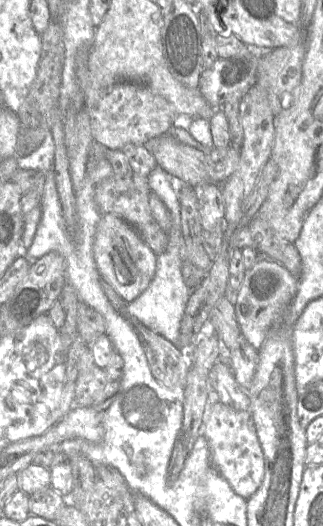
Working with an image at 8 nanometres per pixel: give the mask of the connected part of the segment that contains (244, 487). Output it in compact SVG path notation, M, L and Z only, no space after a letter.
M220 400L210 403L205 411L202 434L205 436L212 465L238 495L248 499L264 479L264 454L255 425L248 412L237 411Z

